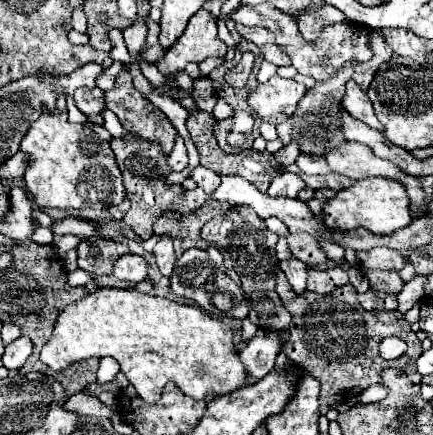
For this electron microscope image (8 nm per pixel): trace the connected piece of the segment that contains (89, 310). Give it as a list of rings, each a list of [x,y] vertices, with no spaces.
[[[97,288],[97,292],[87,294],[83,300],[65,306],[65,312],[61,312],[61,316],[57,318],[51,340],[41,350],[41,360],[51,370],[65,370],[75,362],[101,356],[111,356],[119,362],[121,372],[129,378],[129,382],[137,388],[139,398],[147,404],[155,404],[161,398],[161,392],[167,382],[175,382],[183,394],[195,400],[229,394],[249,384],[247,370],[239,360],[239,354],[233,344],[231,326],[211,318],[207,312],[195,306],[179,304],[151,294],[141,294],[135,290]]]

